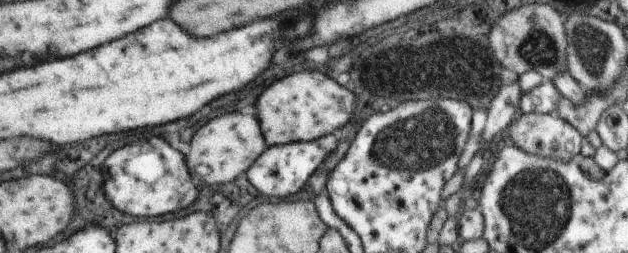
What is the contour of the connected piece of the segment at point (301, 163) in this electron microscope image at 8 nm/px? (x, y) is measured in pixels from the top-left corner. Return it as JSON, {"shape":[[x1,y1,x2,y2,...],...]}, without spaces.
{"shape":[[328,133,328,135,312,139,312,141,298,141,267,147,263,155,255,161,255,164,245,174,250,179,250,183,256,187,258,193,262,193,266,197,286,200,286,197,290,197,290,195,294,195,302,189,308,177,314,173,314,169,334,151,336,134]]}

